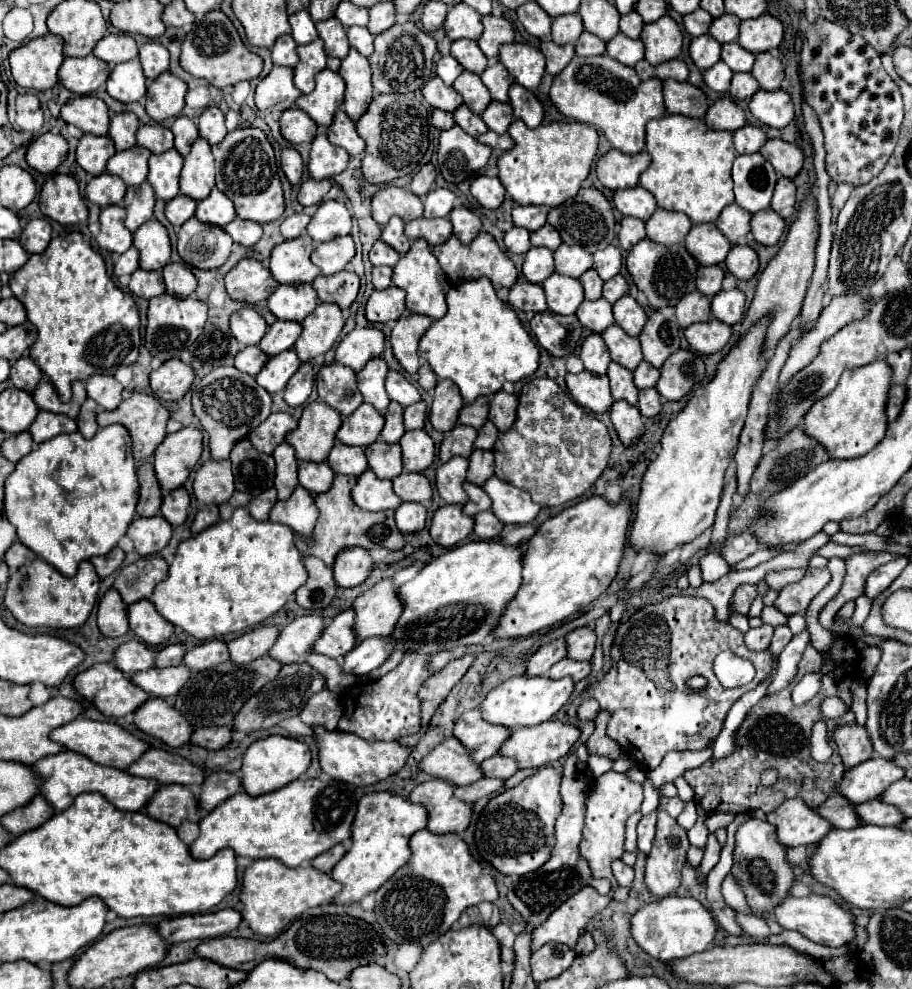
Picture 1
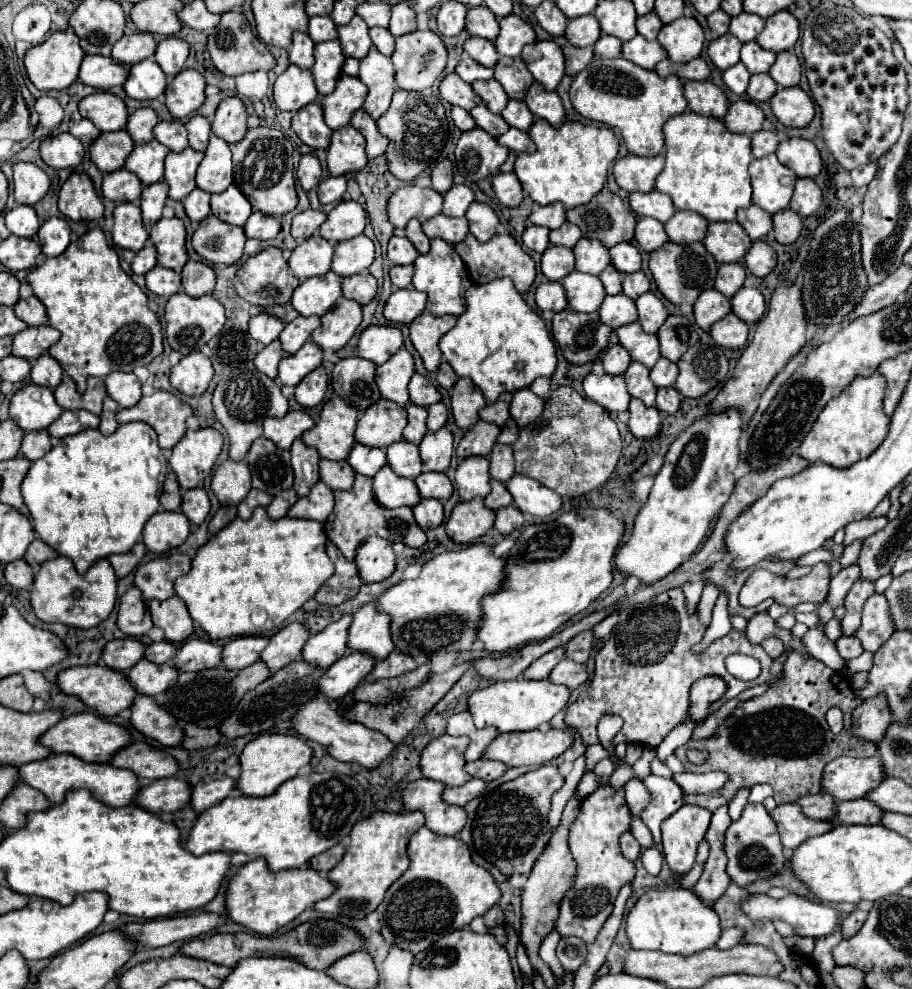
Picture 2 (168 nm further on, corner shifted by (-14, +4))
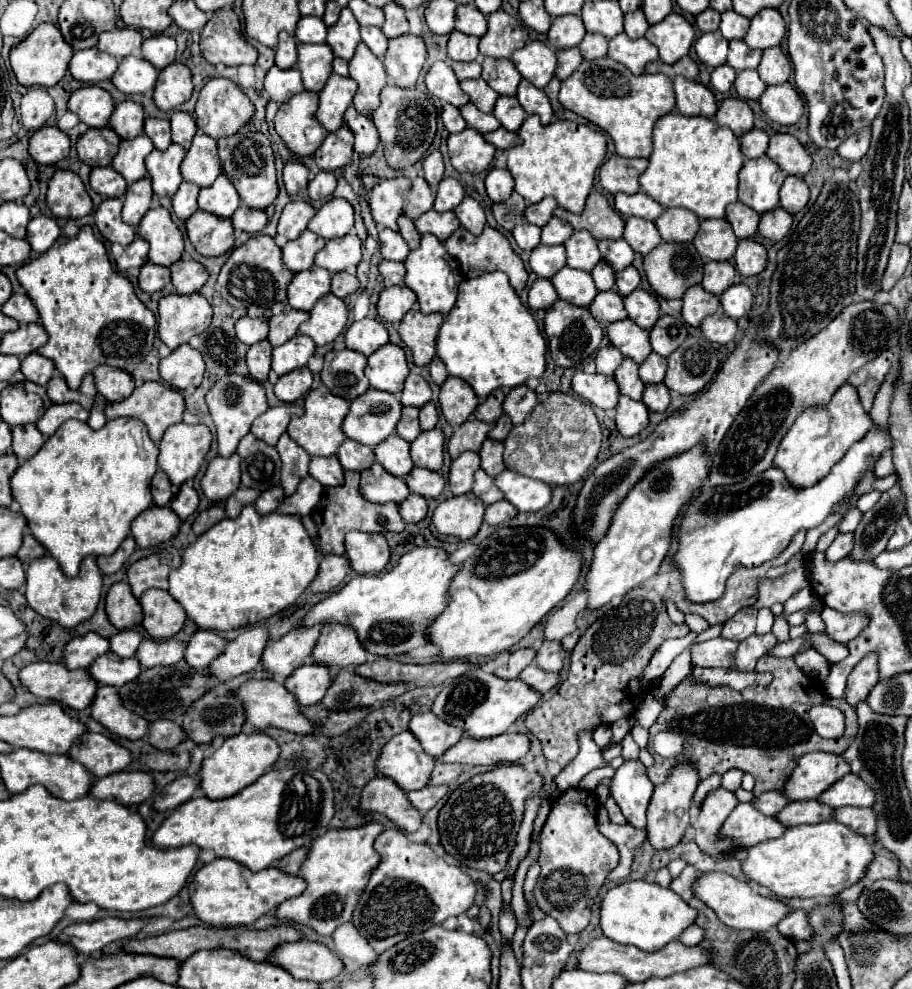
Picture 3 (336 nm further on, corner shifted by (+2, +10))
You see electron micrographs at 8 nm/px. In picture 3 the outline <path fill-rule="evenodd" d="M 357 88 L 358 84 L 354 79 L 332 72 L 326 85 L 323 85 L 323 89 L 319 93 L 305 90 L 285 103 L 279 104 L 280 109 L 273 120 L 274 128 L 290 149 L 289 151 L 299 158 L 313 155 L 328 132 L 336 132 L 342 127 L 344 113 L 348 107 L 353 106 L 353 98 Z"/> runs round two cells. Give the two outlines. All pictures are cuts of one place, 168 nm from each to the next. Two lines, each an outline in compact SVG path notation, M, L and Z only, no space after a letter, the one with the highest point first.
M330 74L330 78L319 91L316 120L329 132L336 132L343 125L344 113L353 106L358 84L349 76Z
M305 90L279 104L274 117L276 133L299 158L313 155L329 132L316 120L318 104L319 93Z

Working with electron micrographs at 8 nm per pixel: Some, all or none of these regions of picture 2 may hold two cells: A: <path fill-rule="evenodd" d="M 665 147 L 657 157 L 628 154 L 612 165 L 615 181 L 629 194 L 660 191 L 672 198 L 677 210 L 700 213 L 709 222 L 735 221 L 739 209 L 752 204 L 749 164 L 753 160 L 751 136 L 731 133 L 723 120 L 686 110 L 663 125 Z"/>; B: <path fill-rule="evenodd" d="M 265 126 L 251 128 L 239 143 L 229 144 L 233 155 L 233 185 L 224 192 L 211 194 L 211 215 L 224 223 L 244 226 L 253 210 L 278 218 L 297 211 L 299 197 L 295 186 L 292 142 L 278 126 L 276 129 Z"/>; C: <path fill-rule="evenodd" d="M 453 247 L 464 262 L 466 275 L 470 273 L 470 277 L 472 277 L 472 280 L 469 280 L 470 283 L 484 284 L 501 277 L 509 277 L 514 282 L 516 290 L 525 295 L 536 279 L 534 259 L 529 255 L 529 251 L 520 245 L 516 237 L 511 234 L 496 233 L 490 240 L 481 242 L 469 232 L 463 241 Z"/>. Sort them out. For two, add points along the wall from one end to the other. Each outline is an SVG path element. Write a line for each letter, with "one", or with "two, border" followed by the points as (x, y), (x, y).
A: two, border (663, 154), (664, 163), (661, 171), (655, 177), (655, 189)
B: two, border (233, 184), (239, 189), (253, 209)
C: one

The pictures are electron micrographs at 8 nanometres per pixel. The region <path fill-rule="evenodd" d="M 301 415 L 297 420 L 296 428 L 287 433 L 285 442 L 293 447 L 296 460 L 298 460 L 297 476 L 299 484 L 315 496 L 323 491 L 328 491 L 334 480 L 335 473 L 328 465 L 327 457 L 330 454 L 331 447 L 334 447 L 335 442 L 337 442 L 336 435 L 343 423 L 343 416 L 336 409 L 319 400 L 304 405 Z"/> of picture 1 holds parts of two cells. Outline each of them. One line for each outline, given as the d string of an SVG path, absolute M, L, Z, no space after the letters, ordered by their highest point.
M319 400L304 405L301 415L296 428L287 433L285 442L293 447L298 461L327 462L331 447L337 442L343 416Z
M313 461L297 462L297 476L299 484L313 496L328 491L335 477L328 462L314 463Z

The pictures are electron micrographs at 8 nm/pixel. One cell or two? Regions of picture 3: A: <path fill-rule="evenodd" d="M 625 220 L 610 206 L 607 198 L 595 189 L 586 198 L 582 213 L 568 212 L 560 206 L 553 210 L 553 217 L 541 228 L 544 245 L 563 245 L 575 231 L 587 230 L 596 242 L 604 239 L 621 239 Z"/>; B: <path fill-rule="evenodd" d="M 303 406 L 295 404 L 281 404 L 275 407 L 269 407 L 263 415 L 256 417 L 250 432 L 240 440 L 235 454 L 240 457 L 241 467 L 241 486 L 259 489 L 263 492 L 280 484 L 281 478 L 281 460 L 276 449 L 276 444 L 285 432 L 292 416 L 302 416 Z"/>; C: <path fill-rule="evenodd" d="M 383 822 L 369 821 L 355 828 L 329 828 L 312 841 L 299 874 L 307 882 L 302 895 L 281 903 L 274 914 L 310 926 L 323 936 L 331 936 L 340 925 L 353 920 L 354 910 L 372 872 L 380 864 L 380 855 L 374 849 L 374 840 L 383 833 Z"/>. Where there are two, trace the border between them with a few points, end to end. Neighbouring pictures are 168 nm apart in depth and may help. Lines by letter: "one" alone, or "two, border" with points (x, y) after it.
A: two, border (553, 217), (556, 216), (565, 220), (574, 229)
B: two, border (250, 432), (268, 444), (275, 446)
C: one

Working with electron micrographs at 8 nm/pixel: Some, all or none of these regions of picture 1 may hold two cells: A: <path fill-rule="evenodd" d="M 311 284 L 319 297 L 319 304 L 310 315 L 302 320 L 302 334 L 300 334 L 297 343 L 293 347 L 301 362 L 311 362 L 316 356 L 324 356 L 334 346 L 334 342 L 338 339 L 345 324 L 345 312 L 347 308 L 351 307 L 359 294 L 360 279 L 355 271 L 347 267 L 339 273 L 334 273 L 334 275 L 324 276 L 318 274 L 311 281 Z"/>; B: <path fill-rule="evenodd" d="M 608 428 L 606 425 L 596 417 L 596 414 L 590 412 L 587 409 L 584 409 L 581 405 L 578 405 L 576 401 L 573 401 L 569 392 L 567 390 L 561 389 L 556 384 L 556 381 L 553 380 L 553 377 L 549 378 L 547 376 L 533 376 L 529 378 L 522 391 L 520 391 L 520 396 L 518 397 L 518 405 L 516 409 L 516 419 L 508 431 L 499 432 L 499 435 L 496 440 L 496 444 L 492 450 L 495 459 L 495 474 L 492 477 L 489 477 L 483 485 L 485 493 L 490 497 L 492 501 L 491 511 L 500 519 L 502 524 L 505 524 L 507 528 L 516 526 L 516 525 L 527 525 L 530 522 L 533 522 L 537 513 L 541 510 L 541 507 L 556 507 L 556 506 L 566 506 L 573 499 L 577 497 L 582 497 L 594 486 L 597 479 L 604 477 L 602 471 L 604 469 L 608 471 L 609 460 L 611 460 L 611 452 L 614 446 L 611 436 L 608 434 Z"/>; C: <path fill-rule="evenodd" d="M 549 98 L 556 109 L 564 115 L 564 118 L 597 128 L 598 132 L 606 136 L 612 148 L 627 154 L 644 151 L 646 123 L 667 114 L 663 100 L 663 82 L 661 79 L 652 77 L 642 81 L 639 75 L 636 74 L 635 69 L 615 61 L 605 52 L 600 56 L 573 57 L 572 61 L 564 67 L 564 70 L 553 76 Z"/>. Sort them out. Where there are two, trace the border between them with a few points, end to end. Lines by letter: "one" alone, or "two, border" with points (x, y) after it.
A: two, border (319, 302), (336, 304), (345, 311)
B: two, border (495, 474), (524, 490), (541, 506)
C: one

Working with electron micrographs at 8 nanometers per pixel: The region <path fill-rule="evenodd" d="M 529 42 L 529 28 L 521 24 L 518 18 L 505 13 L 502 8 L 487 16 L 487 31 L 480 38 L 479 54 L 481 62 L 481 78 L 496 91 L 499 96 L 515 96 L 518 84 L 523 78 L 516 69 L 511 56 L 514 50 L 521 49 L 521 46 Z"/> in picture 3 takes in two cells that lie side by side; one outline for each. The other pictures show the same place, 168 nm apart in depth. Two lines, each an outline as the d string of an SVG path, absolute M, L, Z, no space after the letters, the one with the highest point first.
M502 8L487 16L487 31L480 38L480 57L511 58L514 50L529 42L529 28Z
M482 57L481 78L496 91L499 96L515 96L518 84L523 78L511 58L493 59Z

